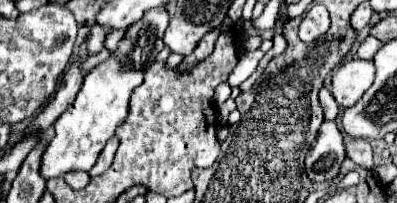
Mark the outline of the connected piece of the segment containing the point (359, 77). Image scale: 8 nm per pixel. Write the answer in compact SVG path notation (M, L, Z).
M345 60L333 72L333 98L341 108L353 106L361 94L371 86L375 78L375 66L369 60Z

